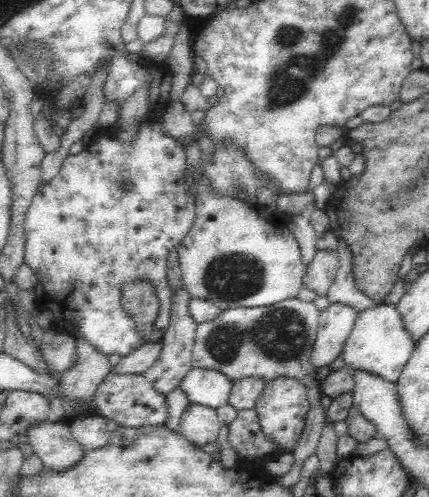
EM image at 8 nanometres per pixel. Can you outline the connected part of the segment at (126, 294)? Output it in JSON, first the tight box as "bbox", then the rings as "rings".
{"bbox":[122,280,165,343],"rings":[[[144,280],[126,284],[126,288],[122,290],[122,303],[124,303],[126,311],[137,322],[139,332],[145,338],[145,343],[156,342],[163,338],[165,333],[160,333],[152,327],[158,312],[158,301],[149,282]]]}

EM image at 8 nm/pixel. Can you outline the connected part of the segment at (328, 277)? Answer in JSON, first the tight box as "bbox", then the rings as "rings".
{"bbox":[303,250,339,296],"rings":[[[320,250],[306,265],[303,287],[317,296],[327,296],[339,270],[339,254],[334,250]]]}

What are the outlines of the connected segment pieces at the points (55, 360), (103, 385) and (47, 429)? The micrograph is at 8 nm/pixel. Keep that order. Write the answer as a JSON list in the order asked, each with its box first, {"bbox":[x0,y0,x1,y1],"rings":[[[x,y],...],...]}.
[{"bbox":[39,328,76,375],"rings":[[[51,328],[45,332],[43,344],[39,349],[48,368],[59,375],[76,364],[76,346],[76,338]]]},{"bbox":[93,370,167,428],"rings":[[[111,370],[99,383],[93,396],[96,414],[114,420],[122,428],[160,426],[167,417],[165,396],[158,394],[141,374],[120,374]]]},{"bbox":[27,422,84,473],"rings":[[[40,422],[32,425],[27,435],[46,472],[64,473],[84,460],[84,447],[72,436],[68,422]]]}]

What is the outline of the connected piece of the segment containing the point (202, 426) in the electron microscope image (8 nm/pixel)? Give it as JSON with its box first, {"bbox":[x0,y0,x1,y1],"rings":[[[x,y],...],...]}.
{"bbox":[180,404,220,445],"rings":[[[189,404],[180,418],[180,433],[196,445],[214,443],[220,426],[216,409],[209,406]]]}

